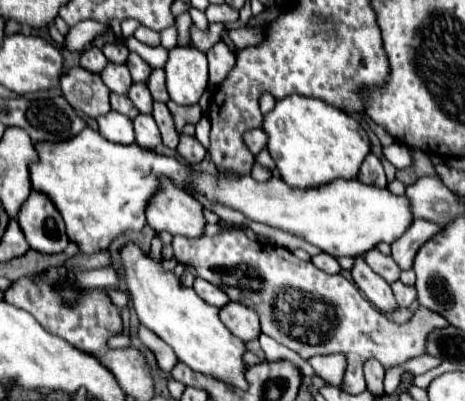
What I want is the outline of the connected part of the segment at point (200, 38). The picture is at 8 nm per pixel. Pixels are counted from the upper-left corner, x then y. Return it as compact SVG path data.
M209 24L207 32L199 30L197 26L191 26L191 42L197 48L201 48L203 52L207 52L209 48L213 48L219 42L221 32L225 32L225 26L223 24Z

